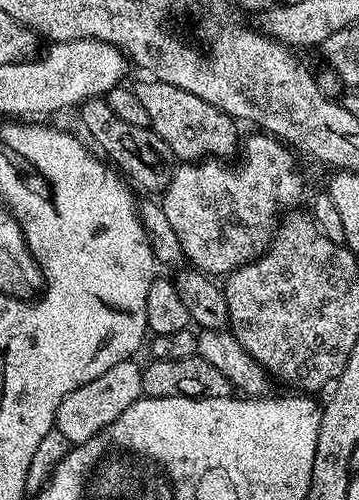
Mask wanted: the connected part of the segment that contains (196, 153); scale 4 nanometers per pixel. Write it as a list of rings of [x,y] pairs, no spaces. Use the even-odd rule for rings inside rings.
[[[151,77],[145,80],[145,83],[134,87],[138,101],[142,101],[142,106],[148,110],[152,131],[158,133],[158,137],[162,137],[181,160],[199,161],[205,157],[232,157],[237,154],[242,135],[236,132],[238,123],[231,115],[210,105],[210,101],[202,101],[202,97],[194,93],[186,93],[186,89],[178,89],[178,85]]]

